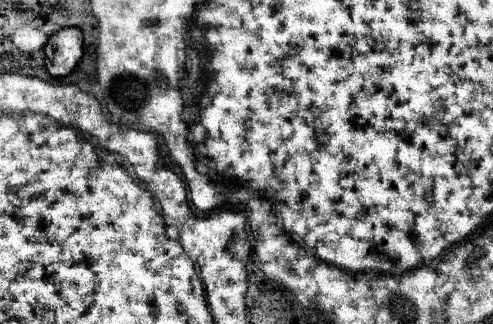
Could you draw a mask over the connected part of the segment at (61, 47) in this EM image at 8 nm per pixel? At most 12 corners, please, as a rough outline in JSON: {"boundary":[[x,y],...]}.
{"boundary":[[63,28],[45,44],[45,68],[67,76],[83,56],[79,28]]}

